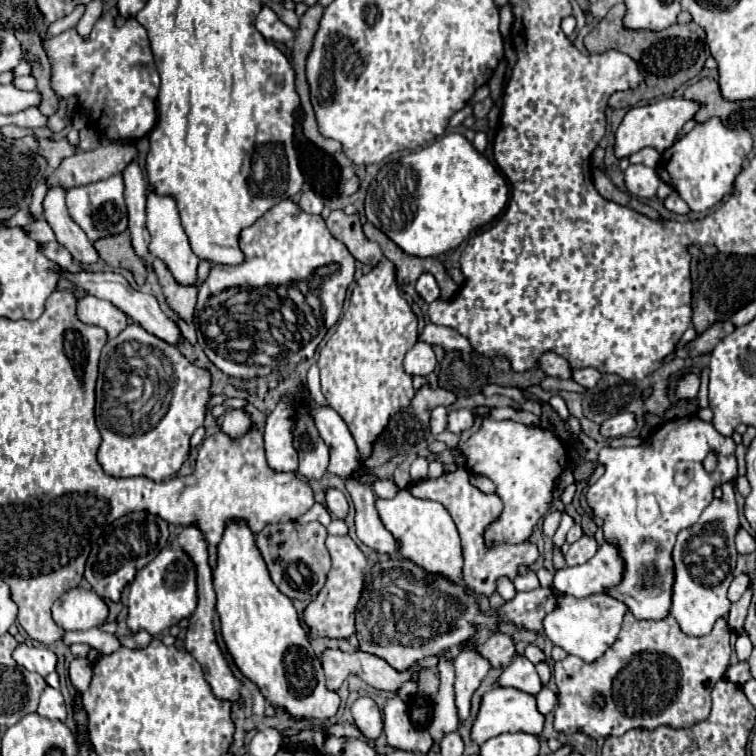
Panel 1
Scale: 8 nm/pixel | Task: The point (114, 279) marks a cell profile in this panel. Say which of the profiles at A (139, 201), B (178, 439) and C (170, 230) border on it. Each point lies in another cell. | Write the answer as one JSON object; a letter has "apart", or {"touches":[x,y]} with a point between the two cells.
{"A":"apart","B":{"touches":[153,334]},"C":"apart"}

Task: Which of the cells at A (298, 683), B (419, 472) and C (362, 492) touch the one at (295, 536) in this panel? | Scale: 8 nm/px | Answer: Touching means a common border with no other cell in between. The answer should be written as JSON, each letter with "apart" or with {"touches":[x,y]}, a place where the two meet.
{"A":{"touches":[268,571]},"B":"apart","C":"apart"}

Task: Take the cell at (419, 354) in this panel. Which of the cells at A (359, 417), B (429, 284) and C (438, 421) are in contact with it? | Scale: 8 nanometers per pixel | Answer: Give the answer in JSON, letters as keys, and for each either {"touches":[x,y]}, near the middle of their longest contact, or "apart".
{"A":{"touches":[403,360]},"B":"apart","C":"apart"}

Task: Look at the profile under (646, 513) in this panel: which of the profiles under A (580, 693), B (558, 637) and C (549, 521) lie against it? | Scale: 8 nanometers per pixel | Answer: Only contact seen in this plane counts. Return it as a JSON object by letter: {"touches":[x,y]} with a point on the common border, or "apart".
{"A":{"touches":[646,619]},"B":{"touches":[616,600]},"C":"apart"}

